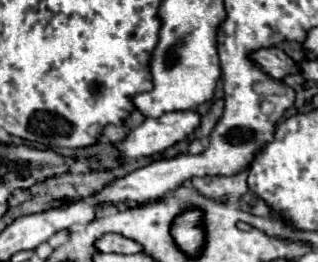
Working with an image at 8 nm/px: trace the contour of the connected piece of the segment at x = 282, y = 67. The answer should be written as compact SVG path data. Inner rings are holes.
M272 46L272 48L260 48L256 52L250 54L250 60L254 60L264 74L272 76L274 80L280 80L282 76L290 74L290 72L296 72L296 66L294 66L294 60L288 58L284 54L284 50L280 50L278 46Z

